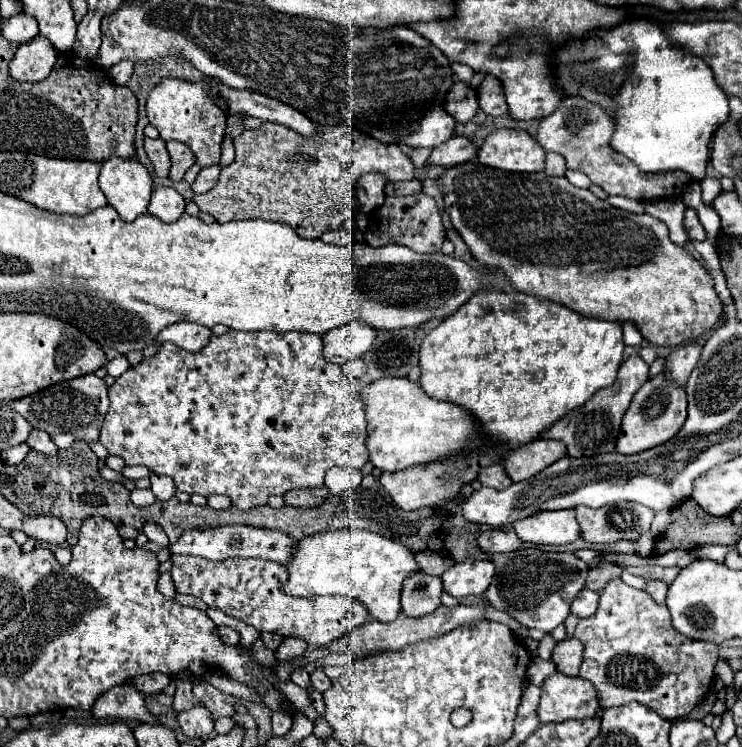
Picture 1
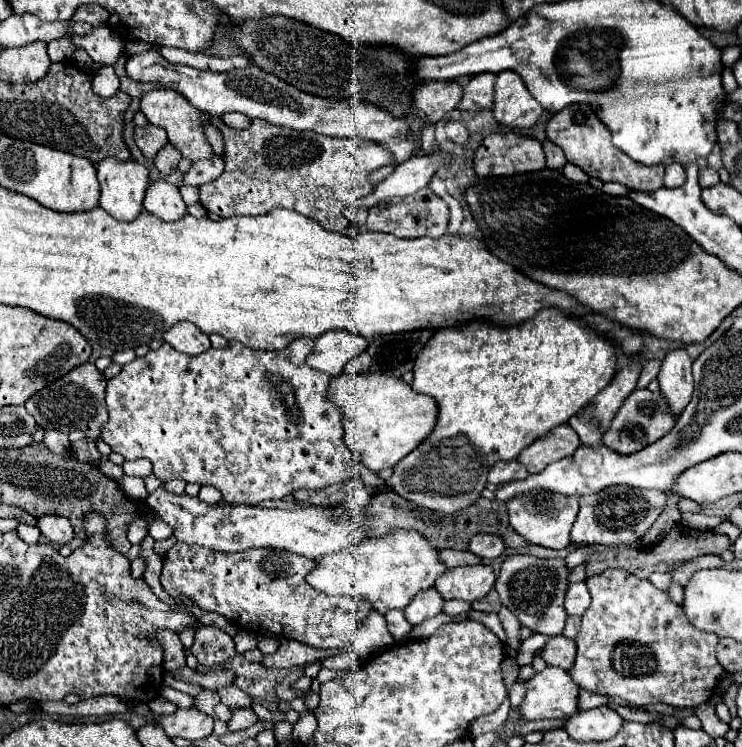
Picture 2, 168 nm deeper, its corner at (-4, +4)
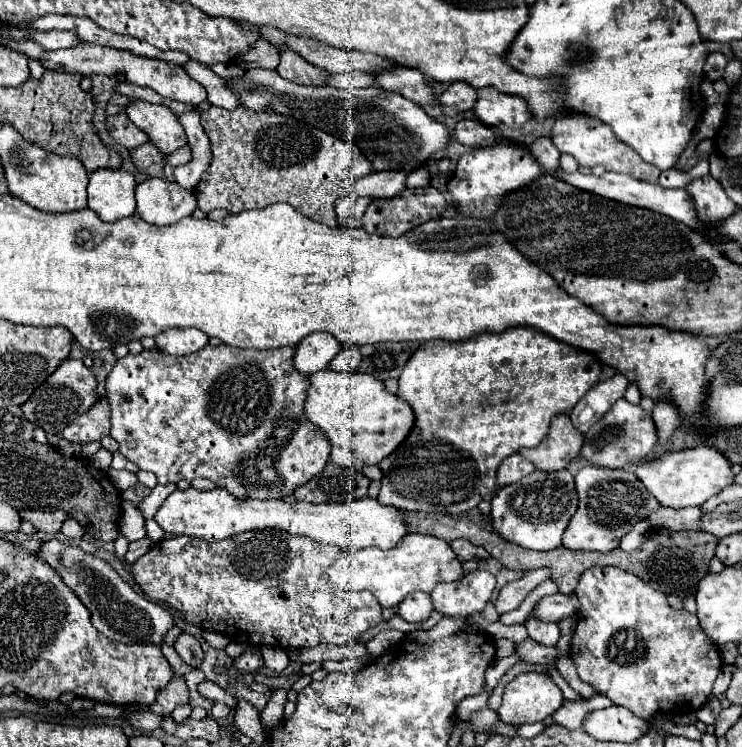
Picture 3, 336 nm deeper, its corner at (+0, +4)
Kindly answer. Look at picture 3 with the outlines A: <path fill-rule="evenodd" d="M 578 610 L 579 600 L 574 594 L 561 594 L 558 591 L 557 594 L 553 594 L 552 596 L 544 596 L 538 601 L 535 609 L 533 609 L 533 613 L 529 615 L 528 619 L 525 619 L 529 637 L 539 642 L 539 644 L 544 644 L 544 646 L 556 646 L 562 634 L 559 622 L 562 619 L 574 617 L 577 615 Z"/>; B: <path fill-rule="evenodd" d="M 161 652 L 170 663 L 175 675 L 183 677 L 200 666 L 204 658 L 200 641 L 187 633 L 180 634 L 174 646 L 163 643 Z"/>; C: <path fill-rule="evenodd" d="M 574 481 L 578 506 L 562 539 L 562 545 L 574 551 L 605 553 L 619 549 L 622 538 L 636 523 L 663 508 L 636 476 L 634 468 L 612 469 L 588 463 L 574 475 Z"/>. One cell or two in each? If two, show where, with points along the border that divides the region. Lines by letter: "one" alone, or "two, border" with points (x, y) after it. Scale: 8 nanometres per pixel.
A: two, border (532, 614), (546, 621), (558, 623)
B: two, border (172, 647), (187, 665), (195, 668)
C: one

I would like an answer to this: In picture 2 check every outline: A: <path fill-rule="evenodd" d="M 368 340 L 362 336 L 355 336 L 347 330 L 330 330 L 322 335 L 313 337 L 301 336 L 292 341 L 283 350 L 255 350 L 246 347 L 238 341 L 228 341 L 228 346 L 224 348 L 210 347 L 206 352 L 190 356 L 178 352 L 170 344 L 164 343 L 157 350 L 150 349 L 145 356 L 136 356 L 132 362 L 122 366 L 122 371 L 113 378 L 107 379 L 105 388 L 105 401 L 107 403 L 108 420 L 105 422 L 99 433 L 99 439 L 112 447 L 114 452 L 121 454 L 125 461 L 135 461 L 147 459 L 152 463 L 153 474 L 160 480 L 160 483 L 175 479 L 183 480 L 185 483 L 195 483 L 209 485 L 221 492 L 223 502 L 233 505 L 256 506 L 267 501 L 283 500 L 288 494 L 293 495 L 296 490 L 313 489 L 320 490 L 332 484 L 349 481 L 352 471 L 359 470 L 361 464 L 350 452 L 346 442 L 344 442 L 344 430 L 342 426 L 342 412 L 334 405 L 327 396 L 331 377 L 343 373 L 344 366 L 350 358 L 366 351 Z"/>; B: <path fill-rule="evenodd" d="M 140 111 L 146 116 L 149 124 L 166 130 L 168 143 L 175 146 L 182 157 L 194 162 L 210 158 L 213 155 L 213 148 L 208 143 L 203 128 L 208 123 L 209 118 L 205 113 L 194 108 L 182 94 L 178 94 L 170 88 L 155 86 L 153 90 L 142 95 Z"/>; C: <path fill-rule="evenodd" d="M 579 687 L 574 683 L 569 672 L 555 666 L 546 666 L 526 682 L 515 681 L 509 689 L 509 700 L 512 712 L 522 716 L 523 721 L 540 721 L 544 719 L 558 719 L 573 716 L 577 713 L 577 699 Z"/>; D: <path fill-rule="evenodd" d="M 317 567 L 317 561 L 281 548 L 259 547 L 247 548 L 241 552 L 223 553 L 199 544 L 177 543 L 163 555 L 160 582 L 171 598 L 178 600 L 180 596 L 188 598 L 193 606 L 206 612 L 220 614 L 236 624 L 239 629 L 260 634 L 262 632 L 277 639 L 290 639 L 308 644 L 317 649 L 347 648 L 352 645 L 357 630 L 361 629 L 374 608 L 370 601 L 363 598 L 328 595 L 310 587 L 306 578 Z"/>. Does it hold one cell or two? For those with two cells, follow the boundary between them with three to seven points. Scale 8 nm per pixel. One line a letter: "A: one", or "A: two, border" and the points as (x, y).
A: two, border (314, 339), (313, 346), (307, 354), (305, 362), (310, 367), (323, 371), (330, 377)
B: one
C: two, border (525, 682), (525, 691), (515, 713)
D: one

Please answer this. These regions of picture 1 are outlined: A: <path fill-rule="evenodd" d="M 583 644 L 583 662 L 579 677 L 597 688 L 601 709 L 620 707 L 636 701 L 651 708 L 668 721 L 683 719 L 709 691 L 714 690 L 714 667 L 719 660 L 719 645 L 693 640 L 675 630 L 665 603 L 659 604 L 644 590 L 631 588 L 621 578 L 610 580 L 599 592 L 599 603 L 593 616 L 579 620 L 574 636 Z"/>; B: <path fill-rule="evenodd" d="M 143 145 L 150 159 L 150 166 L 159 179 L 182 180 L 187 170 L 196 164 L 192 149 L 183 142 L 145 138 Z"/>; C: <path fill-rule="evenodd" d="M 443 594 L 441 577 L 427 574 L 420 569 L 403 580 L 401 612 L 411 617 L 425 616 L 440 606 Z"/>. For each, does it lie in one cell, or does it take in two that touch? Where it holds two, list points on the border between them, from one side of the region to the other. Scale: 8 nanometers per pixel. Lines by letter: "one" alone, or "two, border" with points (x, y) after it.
A: one
B: two, border (165, 142), (170, 159), (169, 179)
C: one

